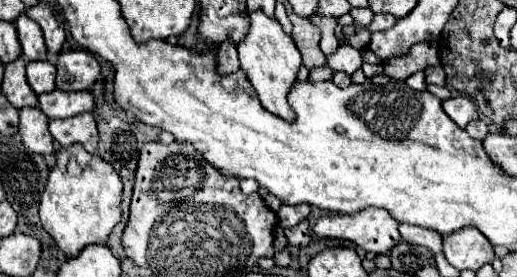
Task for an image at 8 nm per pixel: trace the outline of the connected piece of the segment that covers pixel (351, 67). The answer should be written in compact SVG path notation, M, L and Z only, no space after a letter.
M340 46L326 56L326 62L332 70L354 74L362 66L362 56L360 56L360 50L354 46Z

